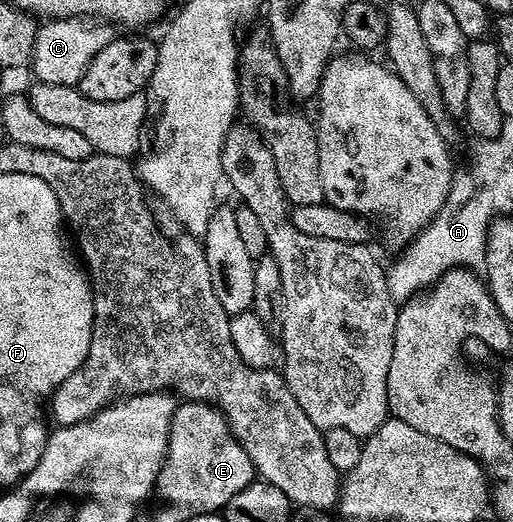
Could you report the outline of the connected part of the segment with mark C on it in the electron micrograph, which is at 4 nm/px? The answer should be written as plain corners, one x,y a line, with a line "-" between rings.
98,17
52,19
43,22
36,33
34,52
29,62
29,66
34,67
33,78
48,85
77,87
80,77
84,77
84,69
92,65
96,53
100,53
100,49
104,49
104,45
111,43
115,37
115,28

